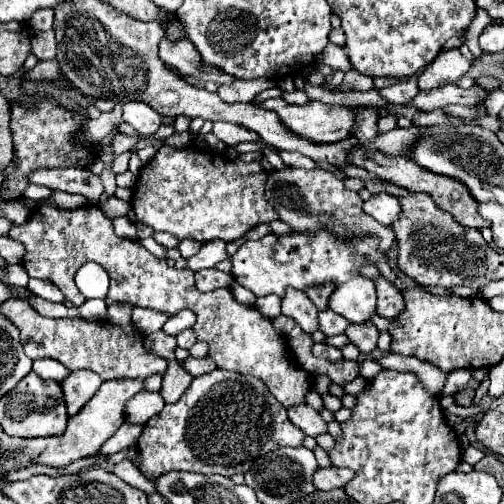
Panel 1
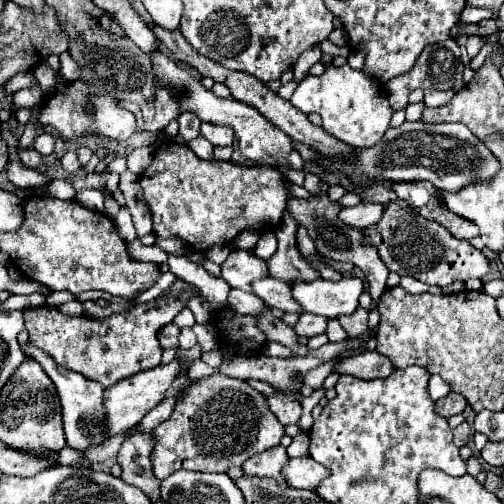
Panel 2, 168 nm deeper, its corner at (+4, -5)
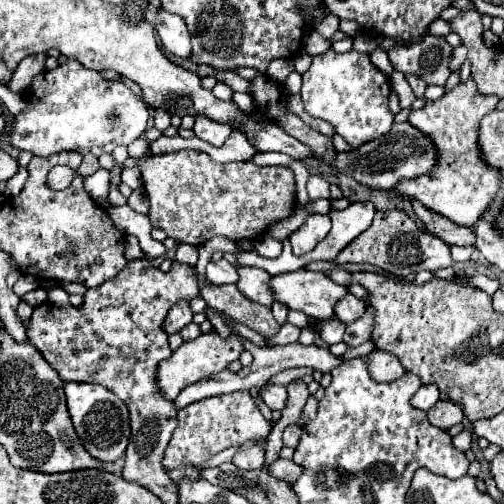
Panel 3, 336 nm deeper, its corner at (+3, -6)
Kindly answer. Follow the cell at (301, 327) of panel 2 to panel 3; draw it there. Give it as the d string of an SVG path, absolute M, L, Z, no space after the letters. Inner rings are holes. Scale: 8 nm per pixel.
M286 323L284 327L280 327L280 331L278 331L274 337L270 337L270 339L266 339L266 341L268 341L268 347L288 345L288 343L298 341L298 335L300 335L300 329L294 327L294 325L290 325L290 323Z

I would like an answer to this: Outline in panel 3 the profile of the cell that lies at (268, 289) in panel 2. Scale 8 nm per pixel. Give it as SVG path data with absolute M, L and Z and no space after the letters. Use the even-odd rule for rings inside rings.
M238 265L238 281L236 281L236 287L250 301L256 301L260 305L270 307L274 303L274 297L272 297L272 291L270 291L268 283L270 283L270 275L264 269Z

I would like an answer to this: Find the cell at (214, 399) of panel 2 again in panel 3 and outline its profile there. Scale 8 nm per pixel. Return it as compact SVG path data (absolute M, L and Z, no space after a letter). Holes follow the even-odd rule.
M234 391L232 395L202 399L178 411L178 427L174 429L172 439L164 451L162 465L166 469L194 467L228 447L242 447L248 441L258 443L268 435L270 423L262 417L248 391Z

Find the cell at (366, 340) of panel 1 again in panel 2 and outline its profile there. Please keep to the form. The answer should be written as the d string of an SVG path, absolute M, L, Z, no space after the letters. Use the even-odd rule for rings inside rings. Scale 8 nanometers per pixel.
M357 308L355 314L345 316L345 318L337 318L337 320L339 320L339 324L343 326L343 330L347 332L349 338L357 338L357 336L361 336L363 332L369 330L369 326L367 326L367 312L363 308Z

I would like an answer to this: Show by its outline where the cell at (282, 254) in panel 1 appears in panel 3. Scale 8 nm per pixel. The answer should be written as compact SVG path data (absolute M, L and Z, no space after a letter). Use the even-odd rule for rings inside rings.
M216 251L216 253L212 255L212 261L206 265L206 279L208 279L212 285L236 283L236 277L238 277L238 273L236 273L236 267L234 267L234 265L230 265L226 259L222 258L223 253Z

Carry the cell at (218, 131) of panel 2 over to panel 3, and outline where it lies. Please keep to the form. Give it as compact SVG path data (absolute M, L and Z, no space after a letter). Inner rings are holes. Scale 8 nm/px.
M198 115L196 117L196 123L192 127L194 135L206 143L212 143L214 147L222 147L224 141L228 139L228 135L232 133L232 129L224 123L216 123L204 115Z

